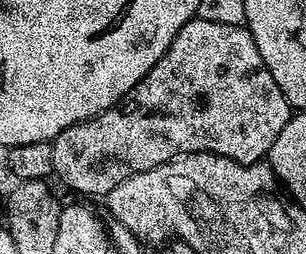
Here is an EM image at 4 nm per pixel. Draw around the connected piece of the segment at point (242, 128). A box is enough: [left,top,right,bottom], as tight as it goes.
[51,18,290,198]

